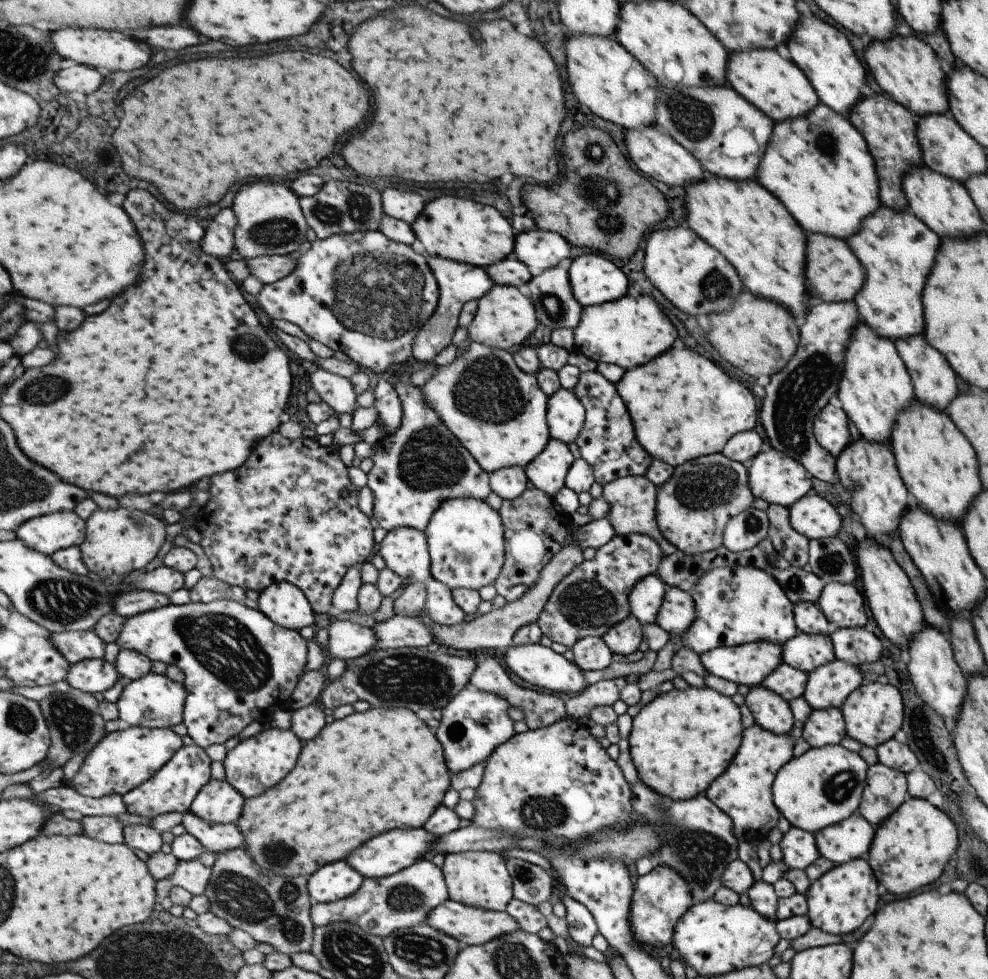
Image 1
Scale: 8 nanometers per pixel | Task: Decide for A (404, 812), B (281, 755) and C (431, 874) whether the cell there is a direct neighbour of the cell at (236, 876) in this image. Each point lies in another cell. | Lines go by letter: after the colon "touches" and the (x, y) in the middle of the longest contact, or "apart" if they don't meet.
A: touches (270, 870)
B: apart
C: touches (311, 915)

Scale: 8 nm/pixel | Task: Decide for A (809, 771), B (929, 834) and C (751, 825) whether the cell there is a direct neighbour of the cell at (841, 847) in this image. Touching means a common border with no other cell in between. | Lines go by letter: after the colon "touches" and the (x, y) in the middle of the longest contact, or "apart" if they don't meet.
A: touches (834, 823)
B: touches (870, 842)
C: apart

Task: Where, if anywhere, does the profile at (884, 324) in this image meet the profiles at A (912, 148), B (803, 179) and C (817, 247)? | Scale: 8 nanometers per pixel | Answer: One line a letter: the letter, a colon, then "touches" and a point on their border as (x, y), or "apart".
A: touches (892, 208)
B: touches (861, 222)
C: touches (859, 264)

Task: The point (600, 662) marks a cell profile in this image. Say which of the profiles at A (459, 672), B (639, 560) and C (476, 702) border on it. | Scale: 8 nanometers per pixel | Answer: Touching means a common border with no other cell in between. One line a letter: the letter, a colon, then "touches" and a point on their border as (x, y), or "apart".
A: apart
B: touches (582, 637)
C: apart

